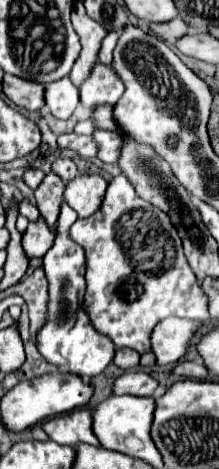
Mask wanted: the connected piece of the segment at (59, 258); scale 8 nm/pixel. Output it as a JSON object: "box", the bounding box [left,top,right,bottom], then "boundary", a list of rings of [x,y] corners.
{"box":[37,202,115,378],"boundary":[[[63,202],[61,214],[57,220],[59,234],[43,260],[43,270],[45,274],[49,274],[49,310],[47,310],[47,322],[37,334],[37,348],[49,364],[65,372],[77,374],[81,378],[95,378],[113,360],[115,346],[107,336],[101,336],[99,332],[95,332],[87,312],[83,310],[85,254],[83,254],[83,248],[71,242],[67,234],[75,220],[77,220],[77,212],[71,210],[67,202]]]}

